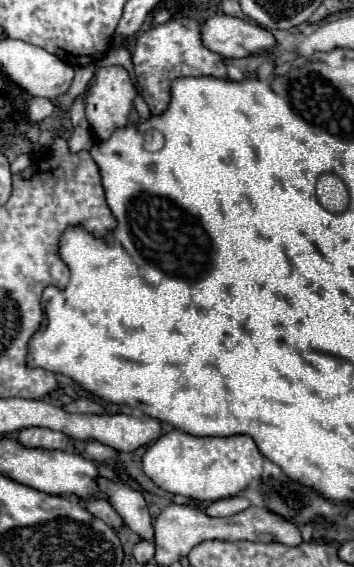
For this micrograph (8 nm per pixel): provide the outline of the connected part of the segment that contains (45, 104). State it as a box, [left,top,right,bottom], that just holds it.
[25,98,55,122]

